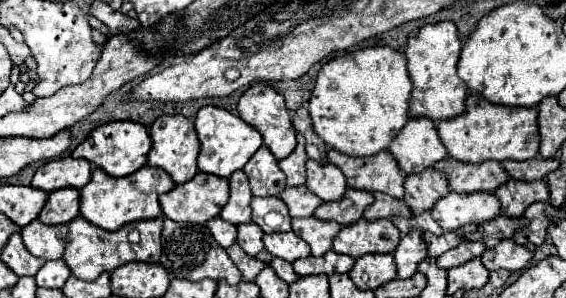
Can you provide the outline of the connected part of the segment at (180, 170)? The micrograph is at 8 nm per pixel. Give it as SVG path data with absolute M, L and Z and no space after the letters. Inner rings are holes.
M161 115L151 127L149 127L149 135L151 135L151 151L147 155L147 163L153 167L161 167L163 171L167 171L171 175L171 179L179 185L185 183L189 179L195 177L197 169L197 155L199 155L199 139L195 133L195 127L189 119L185 119L183 115Z

